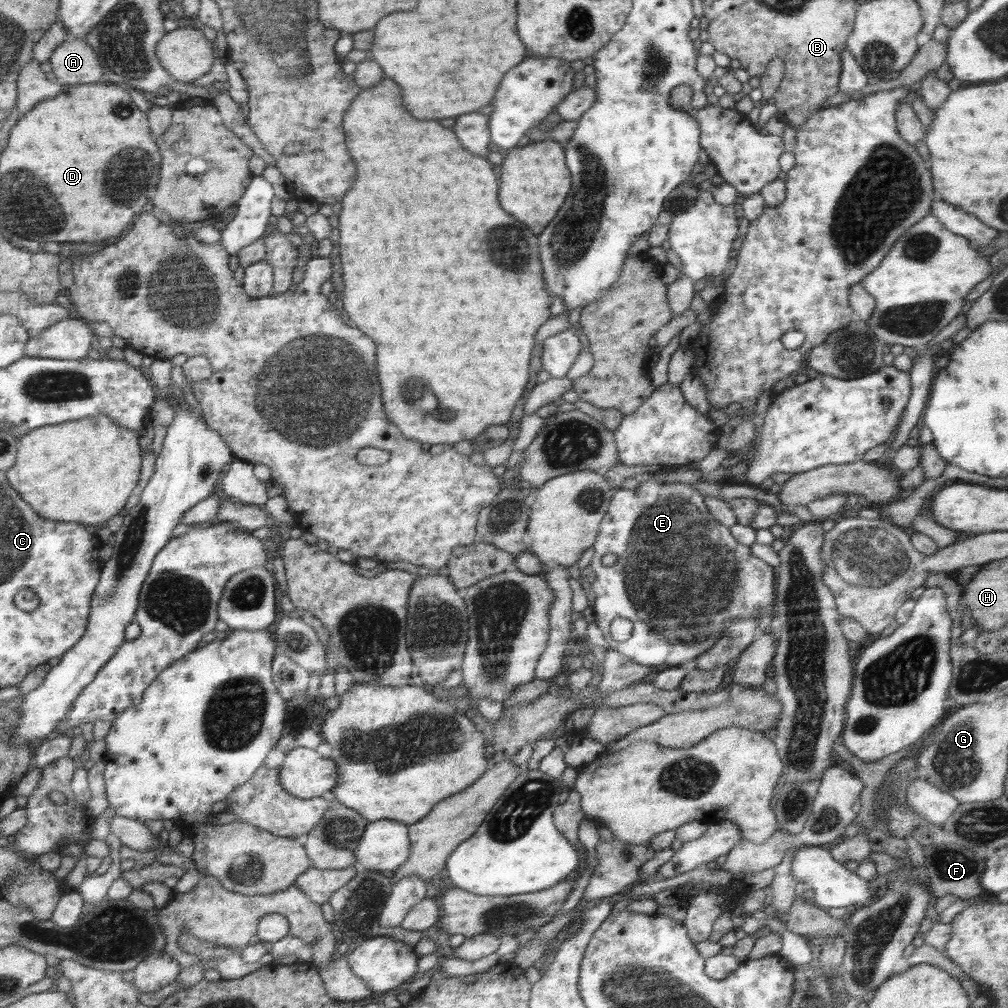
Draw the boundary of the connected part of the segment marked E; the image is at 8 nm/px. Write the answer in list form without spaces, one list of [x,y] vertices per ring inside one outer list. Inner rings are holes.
[[[680,465],[664,466],[660,471],[652,474],[646,474],[639,478],[637,483],[638,488],[635,490],[624,489],[622,486],[612,498],[612,505],[605,514],[605,520],[601,522],[601,532],[598,533],[597,541],[594,543],[594,555],[589,564],[589,572],[591,579],[587,583],[588,591],[591,595],[591,606],[595,616],[595,623],[602,630],[604,640],[608,642],[609,648],[617,650],[638,664],[644,666],[655,666],[664,664],[664,666],[678,667],[687,666],[701,656],[711,647],[716,644],[716,641],[721,637],[722,630],[729,626],[729,623],[738,618],[749,618],[755,616],[757,618],[757,626],[759,628],[770,628],[772,622],[772,606],[774,606],[774,570],[772,566],[768,566],[766,562],[756,558],[752,554],[749,546],[739,543],[732,535],[732,531],[725,524],[718,522],[714,516],[710,515],[709,508],[704,506],[704,496],[697,490],[693,489],[691,484],[686,482],[670,482],[670,480],[660,480],[658,474],[672,474],[669,471],[670,467],[679,467]],[[606,554],[616,554],[617,560],[612,566],[602,565],[602,558]],[[614,618],[627,618],[632,623],[632,634],[628,640],[616,642],[610,636],[610,623]]]

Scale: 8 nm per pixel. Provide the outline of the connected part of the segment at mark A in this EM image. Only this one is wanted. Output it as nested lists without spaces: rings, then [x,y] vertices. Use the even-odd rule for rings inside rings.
[[[67,38],[49,58],[55,80],[63,87],[98,83],[102,76],[102,62],[85,39]]]

